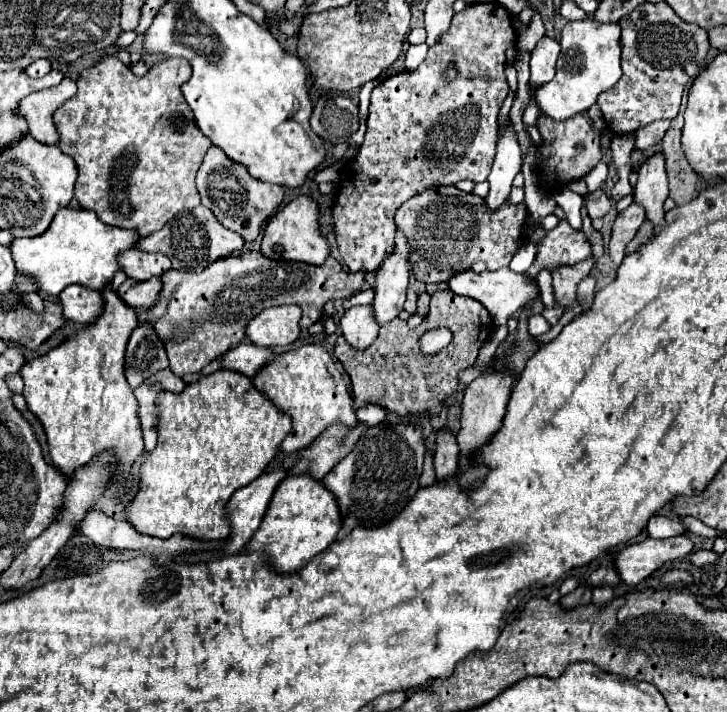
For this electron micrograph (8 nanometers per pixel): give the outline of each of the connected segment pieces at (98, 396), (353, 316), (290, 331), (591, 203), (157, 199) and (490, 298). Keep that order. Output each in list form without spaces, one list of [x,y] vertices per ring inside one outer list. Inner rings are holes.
[[[111,284],[103,286],[101,296],[103,296],[103,312],[97,316],[93,324],[81,330],[75,330],[57,348],[29,360],[21,368],[21,376],[25,380],[23,396],[27,400],[27,406],[45,426],[53,464],[67,476],[71,476],[75,468],[87,464],[93,456],[101,454],[107,448],[113,448],[117,452],[119,462],[117,462],[115,474],[121,476],[129,472],[133,460],[141,456],[143,452],[141,424],[139,424],[139,414],[137,414],[139,406],[125,378],[125,348],[127,348],[133,328],[137,326],[137,308],[125,304],[123,298],[111,288]]]
[[[353,306],[353,308],[349,308],[343,314],[339,326],[341,326],[343,338],[355,350],[367,350],[379,334],[379,326],[373,322],[371,306]]]
[[[299,306],[265,308],[255,318],[249,320],[245,336],[255,346],[265,346],[265,348],[287,346],[295,342],[299,336],[299,318],[301,318]]]
[[[601,188],[595,190],[595,192],[587,192],[587,194],[583,196],[583,204],[585,204],[585,210],[587,210],[589,218],[601,218],[601,216],[605,216],[605,214],[609,212],[609,208],[611,208],[611,202],[609,202],[607,194],[605,194]]]
[[[109,54],[79,74],[77,96],[55,110],[53,124],[59,132],[57,146],[75,158],[79,168],[75,198],[83,210],[93,210],[109,226],[129,228],[141,236],[149,236],[163,228],[177,212],[191,210],[199,204],[195,174],[211,140],[197,130],[193,112],[181,94],[181,84],[189,80],[189,74],[191,66],[183,58],[167,58],[139,78],[117,56]]]
[[[501,268],[501,270],[497,270],[497,272],[485,270],[485,272],[481,272],[481,274],[475,274],[473,270],[465,270],[465,272],[455,274],[455,276],[449,280],[451,292],[479,300],[479,302],[487,308],[487,312],[491,314],[493,324],[495,324],[495,326],[493,326],[493,336],[491,336],[491,340],[487,340],[487,344],[479,350],[479,356],[477,356],[475,366],[485,366],[485,364],[489,364],[489,362],[495,358],[497,348],[499,348],[501,342],[507,338],[507,320],[509,320],[515,312],[519,312],[519,308],[523,308],[525,304],[529,304],[529,302],[541,298],[541,288],[539,288],[537,280],[535,280],[535,282],[533,282],[533,280],[529,282],[527,278],[529,278],[527,274],[517,274],[517,272],[511,272],[509,268]]]

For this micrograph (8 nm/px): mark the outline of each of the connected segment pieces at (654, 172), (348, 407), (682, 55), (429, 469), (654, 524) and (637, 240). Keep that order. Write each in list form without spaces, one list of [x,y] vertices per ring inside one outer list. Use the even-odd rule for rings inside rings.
[[[653,154],[639,168],[639,182],[635,186],[633,202],[641,204],[645,210],[649,210],[647,218],[655,226],[661,226],[661,224],[665,224],[663,202],[667,200],[667,194],[669,194],[669,186],[667,186],[663,154]]]
[[[305,344],[277,356],[277,362],[273,362],[273,366],[265,366],[265,372],[257,374],[253,384],[293,420],[293,428],[281,444],[283,454],[305,450],[325,428],[337,422],[345,428],[357,428],[361,424],[353,412],[353,398],[349,390],[345,390],[343,376],[335,368],[331,354],[319,344]]]
[[[643,2],[619,20],[621,26],[621,80],[599,94],[599,108],[607,128],[615,134],[633,134],[655,120],[673,120],[681,106],[685,84],[705,70],[709,36],[703,28],[681,22],[667,2]]]
[[[427,452],[423,474],[421,474],[421,488],[435,484],[435,470],[433,470],[433,452]]]
[[[651,516],[647,522],[647,528],[651,538],[669,538],[669,536],[679,536],[685,532],[681,526],[679,518],[665,518],[665,516]]]
[[[645,220],[645,222],[643,222],[643,226],[637,230],[635,238],[629,242],[629,246],[627,246],[627,254],[637,252],[643,244],[647,244],[647,242],[649,242],[649,238],[651,238],[651,236],[653,236],[653,224],[651,224],[649,220]]]

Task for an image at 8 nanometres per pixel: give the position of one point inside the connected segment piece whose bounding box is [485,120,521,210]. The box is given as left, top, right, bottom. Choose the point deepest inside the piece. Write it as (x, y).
(507, 163)

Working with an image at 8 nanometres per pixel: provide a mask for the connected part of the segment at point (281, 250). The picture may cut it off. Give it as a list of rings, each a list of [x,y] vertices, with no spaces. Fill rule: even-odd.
[[[299,196],[285,204],[279,212],[275,212],[273,218],[269,218],[263,228],[261,254],[273,260],[297,260],[305,264],[325,262],[325,258],[329,256],[329,246],[319,232],[317,202],[313,202],[309,196]]]

